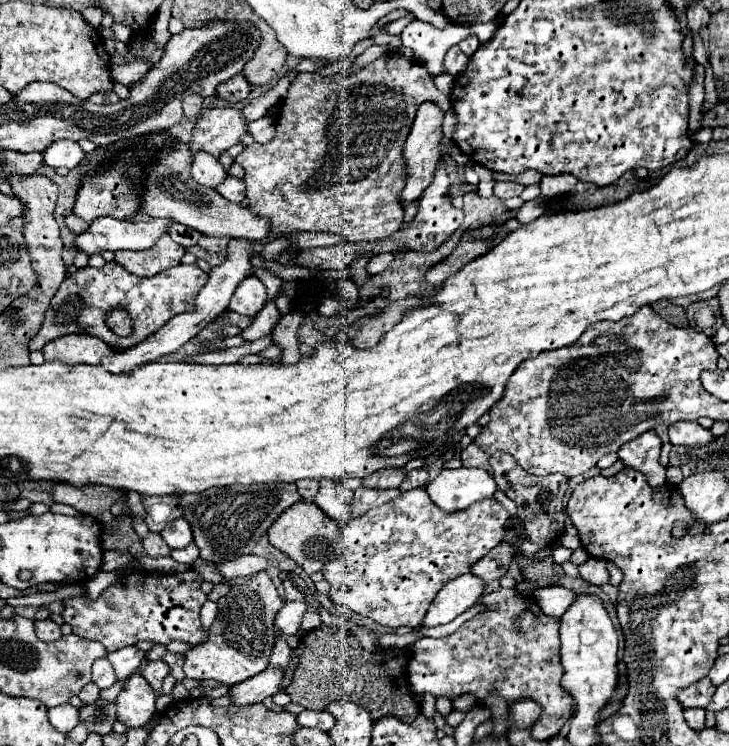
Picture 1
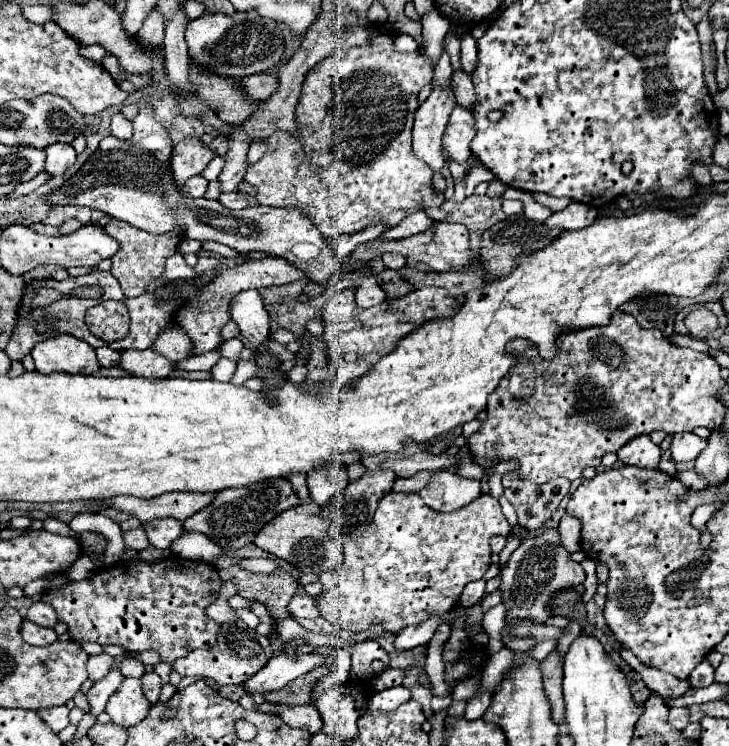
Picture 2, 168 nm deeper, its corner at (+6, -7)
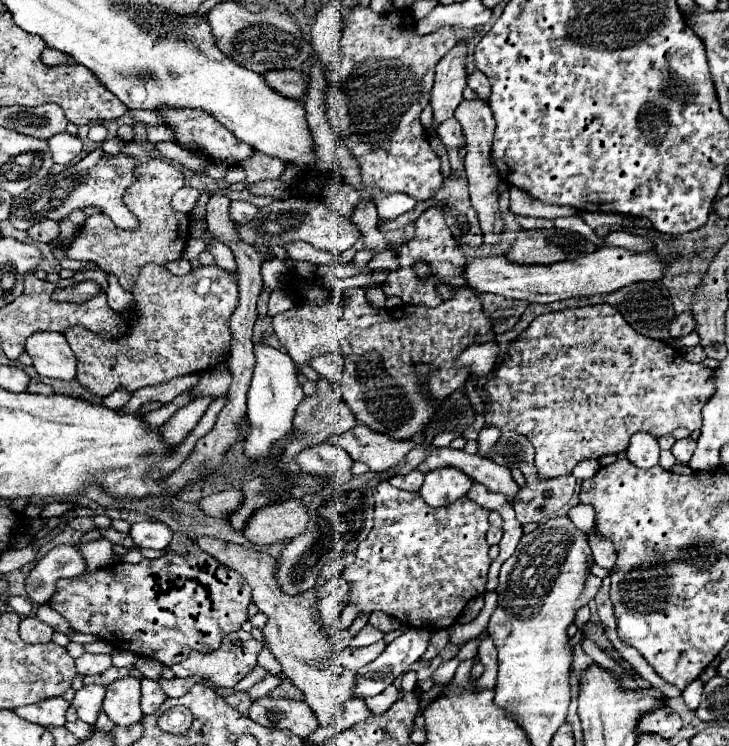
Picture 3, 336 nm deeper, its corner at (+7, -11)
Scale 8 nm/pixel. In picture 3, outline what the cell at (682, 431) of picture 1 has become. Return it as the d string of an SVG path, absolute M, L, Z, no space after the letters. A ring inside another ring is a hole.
M692 438L676 440L674 446L672 446L672 454L674 454L676 460L682 462L682 464L688 464L688 460L690 460L692 454L694 454L694 450L696 450L696 442L694 442Z

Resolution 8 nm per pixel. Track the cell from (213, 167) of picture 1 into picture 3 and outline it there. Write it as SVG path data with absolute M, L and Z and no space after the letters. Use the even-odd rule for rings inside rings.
M184 186L184 188L180 188L180 190L174 194L174 198L172 198L172 206L174 206L176 210L188 214L188 212L196 206L198 198L200 198L200 192L198 192L196 188Z

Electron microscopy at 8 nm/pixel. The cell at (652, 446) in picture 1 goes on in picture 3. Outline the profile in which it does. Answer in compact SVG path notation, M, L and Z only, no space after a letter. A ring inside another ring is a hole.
M638 432L630 438L628 450L626 450L626 458L638 466L638 468L652 468L658 464L658 442L654 436L648 436L644 432Z

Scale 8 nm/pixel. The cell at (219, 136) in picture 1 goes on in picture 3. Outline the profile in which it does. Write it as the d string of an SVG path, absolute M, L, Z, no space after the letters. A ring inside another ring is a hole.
M154 158L140 164L136 168L136 176L136 184L124 194L124 204L128 204L128 208L138 216L140 228L136 232L124 232L116 228L108 216L94 214L86 220L82 234L74 244L68 246L68 258L96 262L106 274L114 274L124 290L132 290L142 266L164 266L170 260L178 260L190 236L190 214L178 212L170 204L174 192L186 184L184 172L178 166L168 164L164 158Z

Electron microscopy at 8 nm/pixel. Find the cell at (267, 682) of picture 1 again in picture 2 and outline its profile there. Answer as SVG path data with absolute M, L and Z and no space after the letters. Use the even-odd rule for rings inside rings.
M279 654L273 656L269 660L269 664L265 668L261 668L261 672L257 672L253 676L253 680L247 680L243 686L247 692L271 692L271 690L279 690L283 688L287 682L307 674L313 668L319 666L331 666L335 662L333 656L325 656L325 654Z

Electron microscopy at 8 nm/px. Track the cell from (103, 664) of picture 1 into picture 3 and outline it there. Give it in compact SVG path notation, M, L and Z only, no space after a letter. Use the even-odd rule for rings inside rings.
M84 654L76 660L76 666L82 676L84 674L104 674L112 666L112 662L108 654Z

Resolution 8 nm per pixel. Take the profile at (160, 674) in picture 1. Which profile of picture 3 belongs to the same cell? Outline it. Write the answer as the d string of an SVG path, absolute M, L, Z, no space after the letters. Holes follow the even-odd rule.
M142 678L142 712L154 714L164 700L166 700L166 694L162 692L160 684L150 678Z

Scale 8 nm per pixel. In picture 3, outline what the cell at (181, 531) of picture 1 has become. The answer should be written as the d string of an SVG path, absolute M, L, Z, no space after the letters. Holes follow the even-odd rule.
M136 522L132 524L130 536L136 540L138 548L152 548L152 550L162 550L170 544L172 540L172 530L164 522Z

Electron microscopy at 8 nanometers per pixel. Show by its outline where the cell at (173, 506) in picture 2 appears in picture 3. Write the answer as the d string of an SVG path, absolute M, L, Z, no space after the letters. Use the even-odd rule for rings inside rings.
M230 488L224 492L216 492L212 496L206 496L202 500L198 500L198 508L206 514L206 516L214 516L214 518L224 518L228 516L228 512L234 512L240 506L240 490Z

